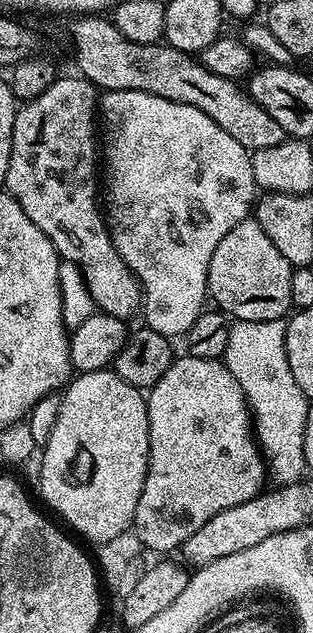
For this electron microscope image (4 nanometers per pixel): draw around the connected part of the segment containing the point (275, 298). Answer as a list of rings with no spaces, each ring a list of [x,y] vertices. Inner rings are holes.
[[[255,219],[243,221],[222,238],[222,243],[218,243],[210,259],[209,298],[215,308],[236,321],[278,321],[287,318],[293,308],[290,295],[293,268],[286,255],[270,243],[266,231],[262,231]]]

